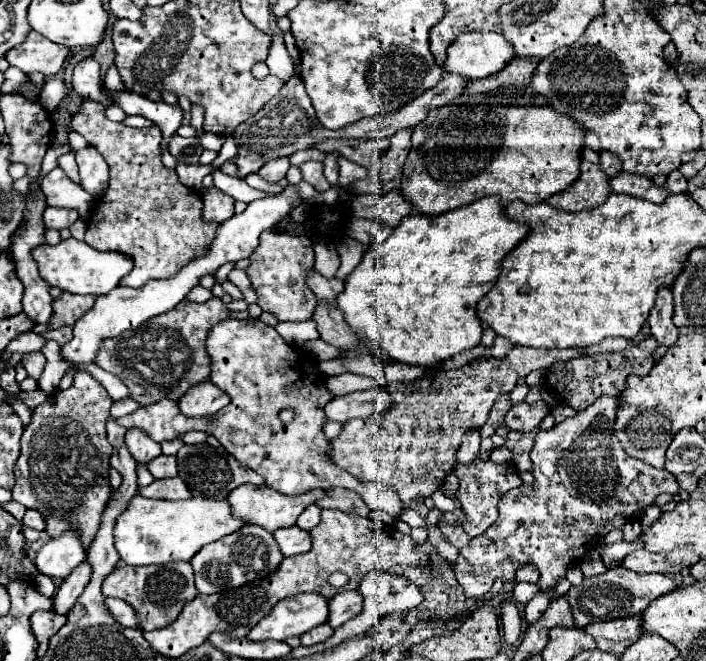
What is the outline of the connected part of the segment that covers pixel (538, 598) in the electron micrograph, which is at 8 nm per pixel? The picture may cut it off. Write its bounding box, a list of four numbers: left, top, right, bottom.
[523,593,551,625]

